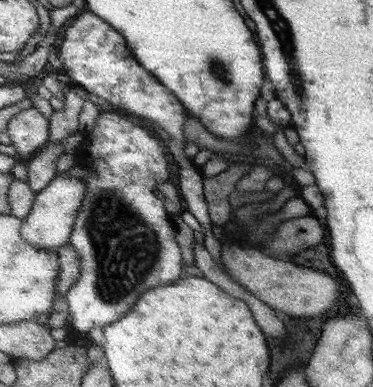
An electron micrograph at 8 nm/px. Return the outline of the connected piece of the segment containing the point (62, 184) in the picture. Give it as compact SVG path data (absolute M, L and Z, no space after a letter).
M57 172L44 188L34 194L34 202L26 217L23 219L21 235L32 246L57 249L63 245L70 236L76 223L78 211L86 195L86 185L82 177L76 177L66 172Z

